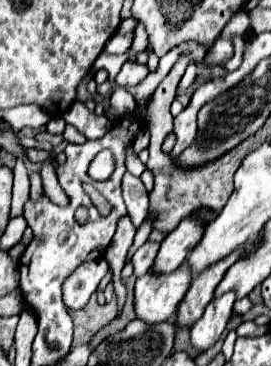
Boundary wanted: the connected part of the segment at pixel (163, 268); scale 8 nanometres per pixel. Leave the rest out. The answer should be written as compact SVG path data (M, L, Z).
M190 215L182 219L180 225L162 239L160 251L152 265L152 273L166 275L172 273L176 267L180 267L188 257L188 253L194 249L194 245L202 239L202 233L204 227L198 217Z

